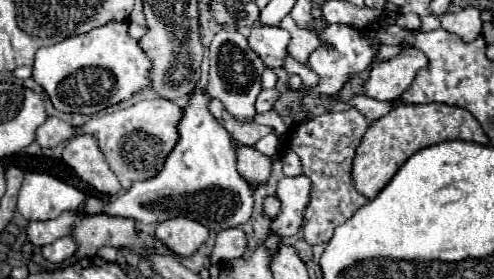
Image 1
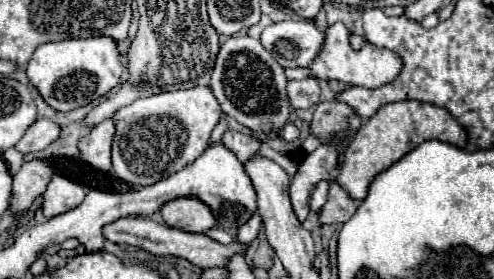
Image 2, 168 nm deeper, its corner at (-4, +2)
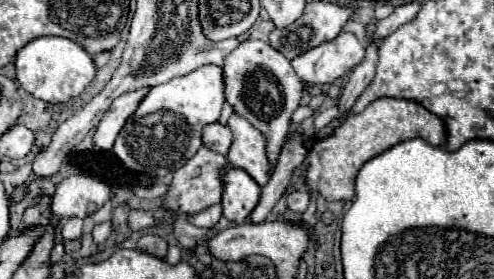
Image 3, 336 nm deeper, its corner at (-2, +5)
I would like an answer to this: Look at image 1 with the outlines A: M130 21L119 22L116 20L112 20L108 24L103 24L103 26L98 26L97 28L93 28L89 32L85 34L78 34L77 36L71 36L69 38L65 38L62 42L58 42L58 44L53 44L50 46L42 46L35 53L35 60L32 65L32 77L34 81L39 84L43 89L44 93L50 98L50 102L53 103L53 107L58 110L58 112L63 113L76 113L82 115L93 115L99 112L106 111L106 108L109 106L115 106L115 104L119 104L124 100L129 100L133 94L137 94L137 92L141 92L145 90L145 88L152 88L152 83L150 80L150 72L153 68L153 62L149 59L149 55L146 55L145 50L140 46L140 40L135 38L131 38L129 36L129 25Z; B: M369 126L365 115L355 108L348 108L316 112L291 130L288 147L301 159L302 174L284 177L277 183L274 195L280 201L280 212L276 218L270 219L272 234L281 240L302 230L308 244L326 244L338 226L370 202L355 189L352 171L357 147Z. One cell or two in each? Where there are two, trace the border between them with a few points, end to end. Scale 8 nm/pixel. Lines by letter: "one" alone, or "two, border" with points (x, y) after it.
A: one
B: two, border (302, 173), (310, 181), (310, 187), (309, 199), (304, 208), (301, 221), (301, 229)

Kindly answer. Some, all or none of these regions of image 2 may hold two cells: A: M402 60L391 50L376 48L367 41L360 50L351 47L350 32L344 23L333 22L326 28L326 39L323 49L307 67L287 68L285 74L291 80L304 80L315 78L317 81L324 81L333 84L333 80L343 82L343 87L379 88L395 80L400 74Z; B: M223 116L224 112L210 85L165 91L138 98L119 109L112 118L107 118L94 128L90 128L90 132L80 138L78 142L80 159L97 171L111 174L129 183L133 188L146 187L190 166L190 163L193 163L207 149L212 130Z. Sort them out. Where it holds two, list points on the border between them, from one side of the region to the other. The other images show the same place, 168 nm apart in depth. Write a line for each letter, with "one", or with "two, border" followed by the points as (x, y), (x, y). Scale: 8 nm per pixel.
A: one
B: two, border (112, 117), (115, 130), (111, 142), (111, 173)

